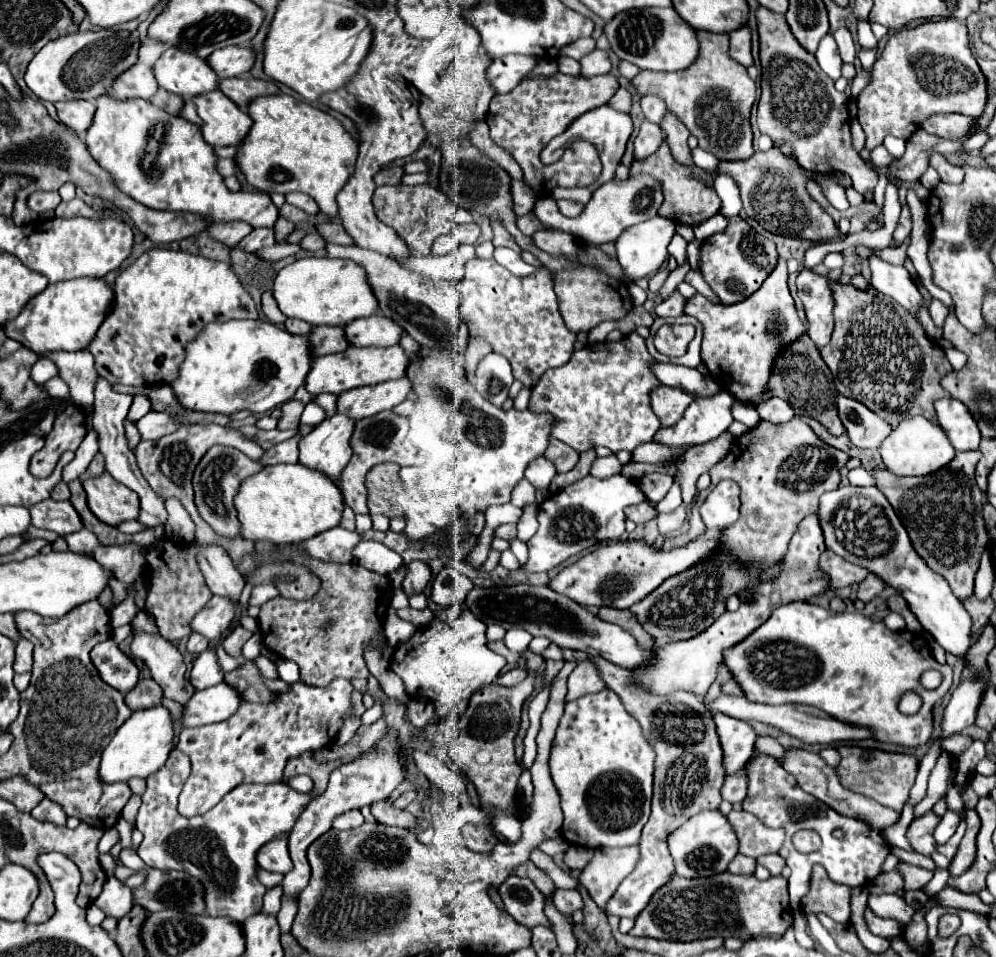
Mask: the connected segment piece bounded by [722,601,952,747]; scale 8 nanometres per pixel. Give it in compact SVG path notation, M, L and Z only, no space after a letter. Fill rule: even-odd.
M792 601L778 607L764 625L750 633L750 637L722 651L722 657L724 665L730 669L746 699L750 701L764 705L812 705L826 711L834 719L874 729L876 739L884 743L898 743L904 747L916 747L930 741L932 707L946 695L952 685L952 669L948 665L936 663L924 635L910 631L890 631L882 621L872 621L860 611L844 611L834 615L824 607L808 601ZM928 669L942 673L942 683L938 689L930 691L918 683L920 675ZM906 691L914 691L922 697L922 707L914 715L904 715L898 711L898 703Z

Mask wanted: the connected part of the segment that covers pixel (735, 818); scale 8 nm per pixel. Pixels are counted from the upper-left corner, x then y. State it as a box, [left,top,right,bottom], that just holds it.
[728,811,784,857]

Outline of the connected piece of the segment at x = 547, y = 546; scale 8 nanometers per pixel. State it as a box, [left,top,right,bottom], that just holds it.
[522,473,646,573]

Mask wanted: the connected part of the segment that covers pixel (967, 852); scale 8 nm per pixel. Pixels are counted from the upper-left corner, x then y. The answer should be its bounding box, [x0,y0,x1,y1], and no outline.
[948,811,980,875]

